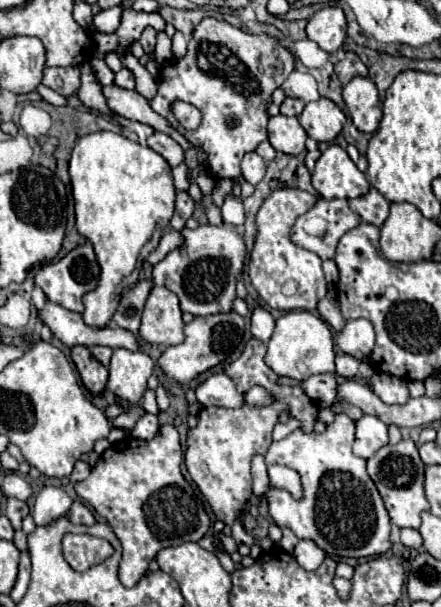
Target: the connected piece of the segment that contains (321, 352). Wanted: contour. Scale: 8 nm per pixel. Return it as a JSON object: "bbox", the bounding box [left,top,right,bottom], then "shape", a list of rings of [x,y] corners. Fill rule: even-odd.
{"bbox":[266,311,334,381],"shape":[[[288,311],[276,319],[276,329],[268,341],[266,365],[280,377],[304,381],[312,375],[334,371],[334,335],[324,319],[310,311]]]}

